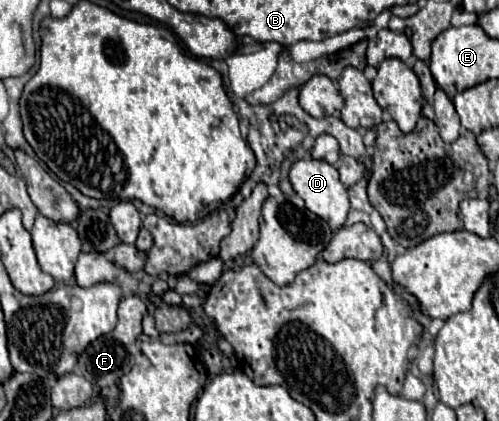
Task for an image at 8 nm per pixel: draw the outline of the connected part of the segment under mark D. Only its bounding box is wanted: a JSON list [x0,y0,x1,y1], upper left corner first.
[289,159,351,229]

